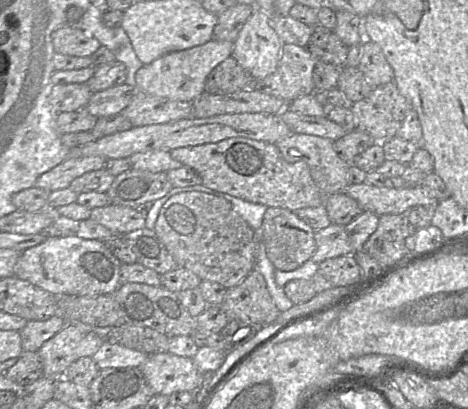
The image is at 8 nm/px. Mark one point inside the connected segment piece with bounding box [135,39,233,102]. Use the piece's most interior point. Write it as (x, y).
(180, 75)

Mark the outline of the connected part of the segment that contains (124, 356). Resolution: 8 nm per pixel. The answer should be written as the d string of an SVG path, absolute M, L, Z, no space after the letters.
M105 340L92 359L102 369L138 367L142 365L149 355L124 347L118 343Z

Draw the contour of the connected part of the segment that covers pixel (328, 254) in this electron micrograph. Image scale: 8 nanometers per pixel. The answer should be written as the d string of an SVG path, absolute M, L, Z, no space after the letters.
M330 224L314 232L315 252L311 257L319 264L324 260L344 255L353 255L353 246L345 231L345 226Z

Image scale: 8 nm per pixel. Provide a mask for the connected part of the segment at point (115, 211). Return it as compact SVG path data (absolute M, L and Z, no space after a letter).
M116 204L91 209L89 219L105 226L116 235L125 235L146 225L145 217L134 208Z

